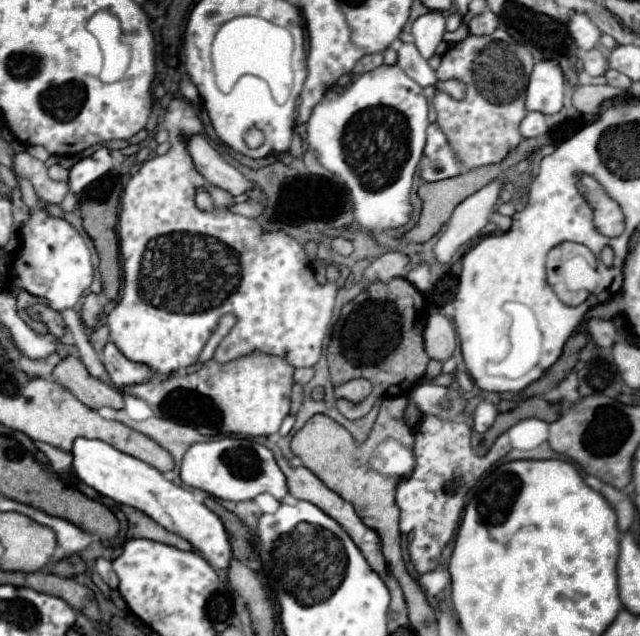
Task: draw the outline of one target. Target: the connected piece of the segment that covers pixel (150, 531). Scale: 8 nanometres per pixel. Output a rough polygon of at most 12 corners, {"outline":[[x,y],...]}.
{"outline":[[122,505],[128,537],[144,537],[196,551],[186,539],[166,531],[142,511]]}

